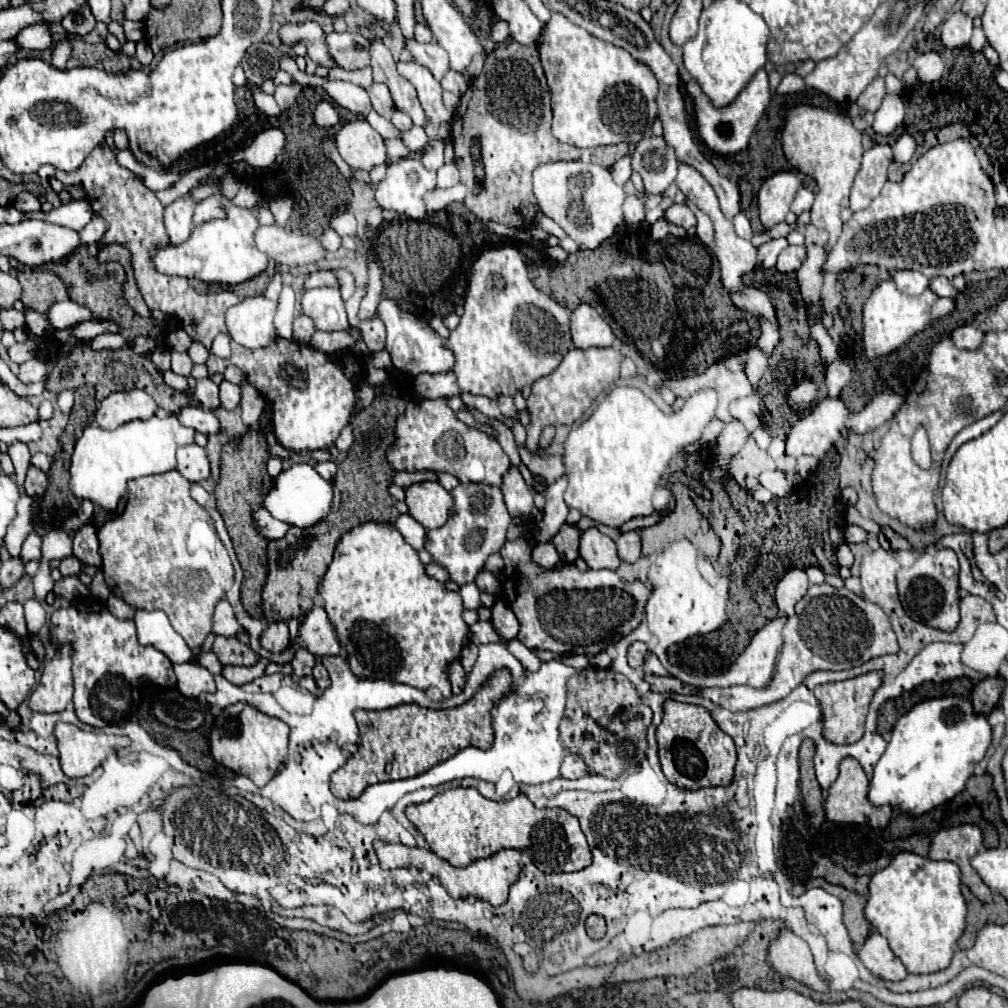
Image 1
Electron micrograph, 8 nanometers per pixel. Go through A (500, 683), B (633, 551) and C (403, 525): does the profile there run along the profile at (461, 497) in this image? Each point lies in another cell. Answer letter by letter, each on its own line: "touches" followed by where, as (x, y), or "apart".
A: apart
B: apart
C: touches (425, 538)

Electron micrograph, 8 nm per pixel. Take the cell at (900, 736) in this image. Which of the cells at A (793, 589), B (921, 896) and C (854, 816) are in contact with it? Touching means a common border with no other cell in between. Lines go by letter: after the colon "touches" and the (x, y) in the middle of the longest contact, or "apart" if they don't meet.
A: apart
B: apart
C: touches (873, 803)

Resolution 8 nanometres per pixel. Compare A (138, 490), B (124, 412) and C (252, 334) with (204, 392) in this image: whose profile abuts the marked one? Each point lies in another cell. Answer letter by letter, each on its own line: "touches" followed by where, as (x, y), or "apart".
A: apart
B: apart
C: apart

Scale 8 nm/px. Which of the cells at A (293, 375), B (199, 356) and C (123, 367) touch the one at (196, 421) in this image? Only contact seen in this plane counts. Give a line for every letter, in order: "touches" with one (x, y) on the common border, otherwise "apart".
A: apart
B: apart
C: touches (181, 408)

